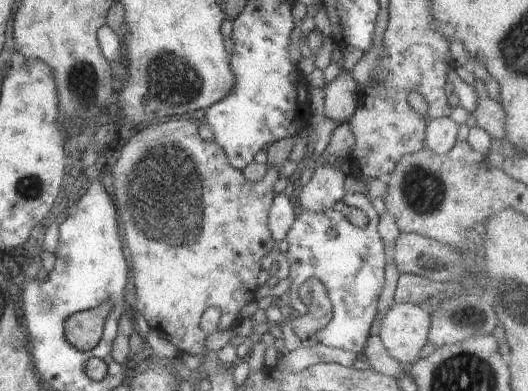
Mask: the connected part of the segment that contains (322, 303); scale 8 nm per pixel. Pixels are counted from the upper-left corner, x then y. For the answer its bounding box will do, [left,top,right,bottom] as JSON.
[291,279,333,348]

